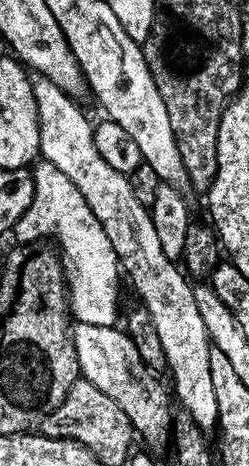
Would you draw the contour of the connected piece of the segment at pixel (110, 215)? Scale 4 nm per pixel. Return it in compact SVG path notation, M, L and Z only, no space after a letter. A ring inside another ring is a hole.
M36 75L32 79L31 90L39 107L39 156L57 166L57 170L81 190L89 210L93 210L97 222L101 222L105 238L113 242L120 269L126 279L127 276L131 279L139 295L138 303L149 310L149 318L153 318L153 326L157 326L169 377L175 382L173 394L178 405L191 415L204 434L214 433L219 419L217 393L213 391L213 377L209 374L209 354L213 345L211 335L205 330L201 310L197 310L192 281L176 261L165 258L149 209L137 202L130 179L101 158L92 121L87 121L86 114L75 105L78 103L44 76Z

